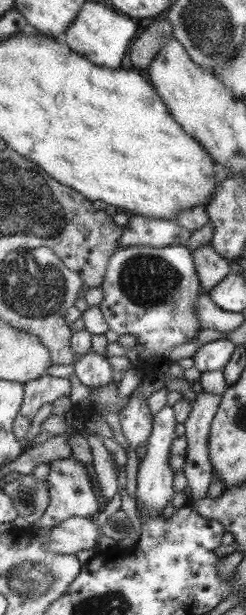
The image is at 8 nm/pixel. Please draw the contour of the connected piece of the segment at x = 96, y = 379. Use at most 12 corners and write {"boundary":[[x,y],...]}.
{"boundary":[[94,351],[76,356],[75,378],[91,389],[112,383],[107,360]]}

